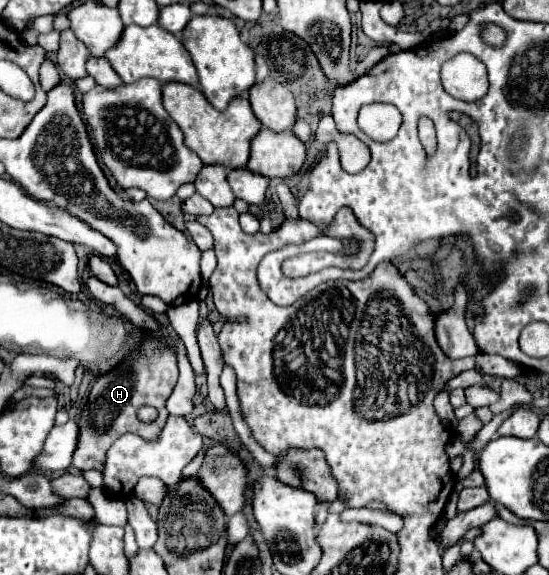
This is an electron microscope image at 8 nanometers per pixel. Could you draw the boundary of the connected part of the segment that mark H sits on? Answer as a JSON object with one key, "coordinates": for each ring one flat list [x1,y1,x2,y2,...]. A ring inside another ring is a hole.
{"coordinates":[[89,278,87,282,89,294,99,300,105,306,111,306,119,316,127,318,133,326,137,326,143,332,141,346,125,356,113,370,99,374,93,382,93,388,87,396,87,404,83,408,89,408,89,412,81,412,79,416,79,440,77,450,73,454,73,466,77,470,103,470,105,466,105,452,109,446,123,436,125,432,135,432,141,438,147,438,149,442,153,438,161,436,161,426,165,426,169,412,165,408,167,398,173,392,173,386,177,382,177,360,175,352,163,338,157,322,153,316,149,316,141,306,137,306,131,298,127,298,121,288,107,286,105,282,97,278],[139,406,153,406,159,410,159,418,153,424,143,424,137,420,137,408]]}

